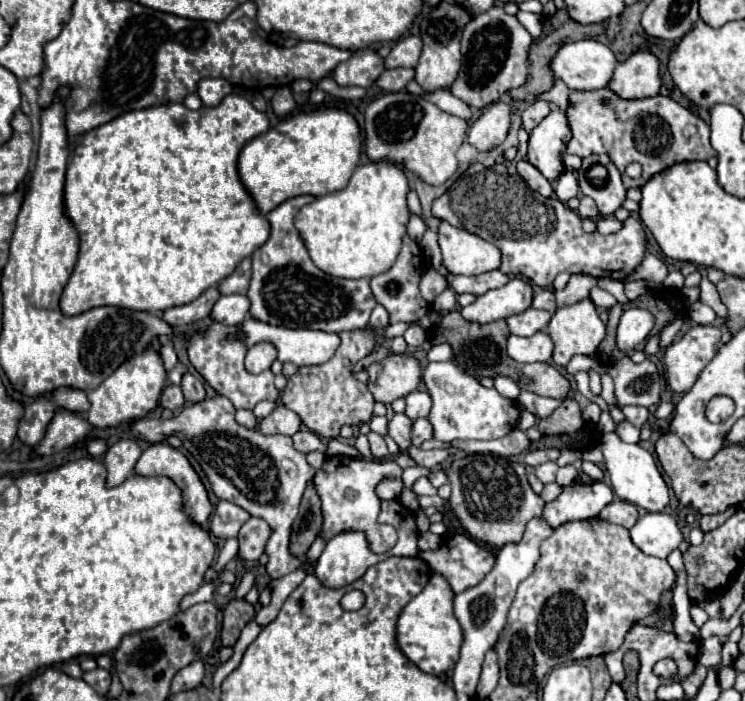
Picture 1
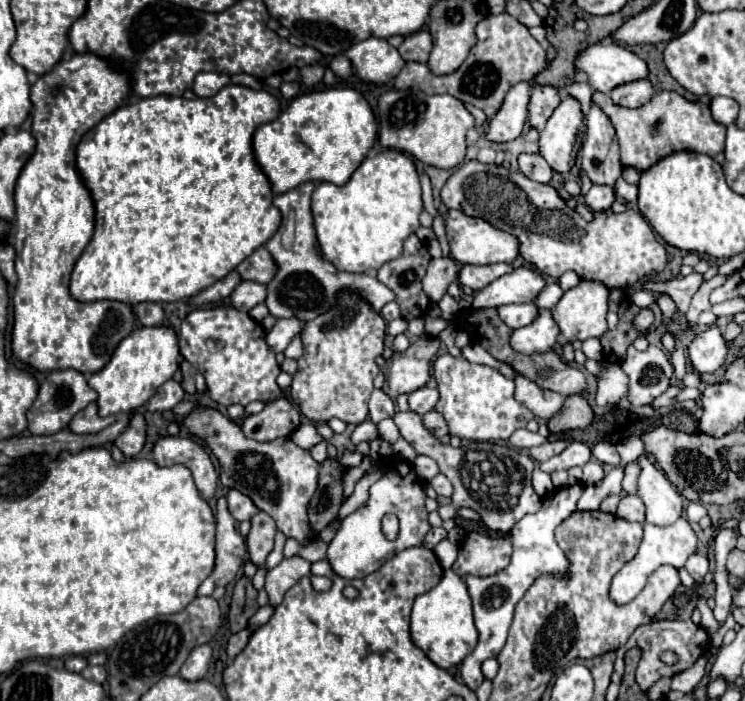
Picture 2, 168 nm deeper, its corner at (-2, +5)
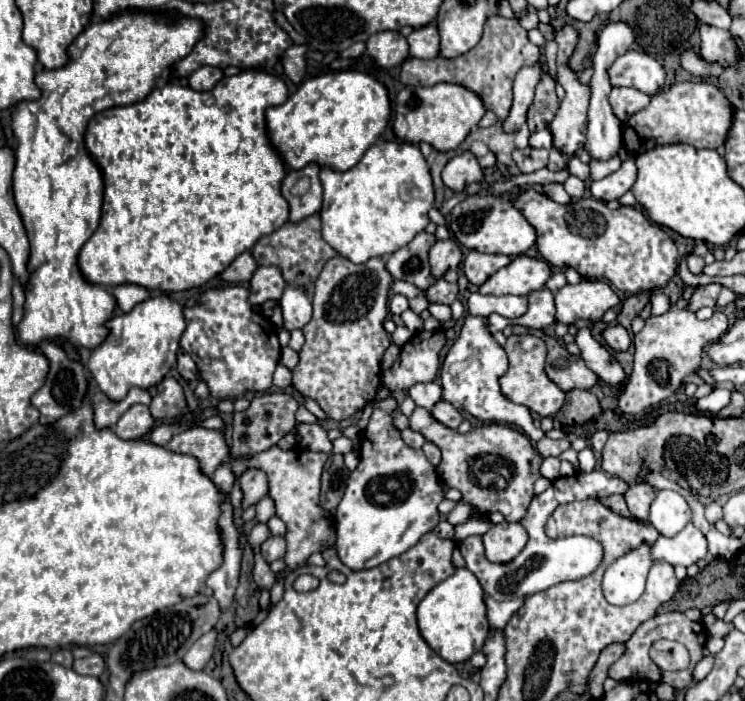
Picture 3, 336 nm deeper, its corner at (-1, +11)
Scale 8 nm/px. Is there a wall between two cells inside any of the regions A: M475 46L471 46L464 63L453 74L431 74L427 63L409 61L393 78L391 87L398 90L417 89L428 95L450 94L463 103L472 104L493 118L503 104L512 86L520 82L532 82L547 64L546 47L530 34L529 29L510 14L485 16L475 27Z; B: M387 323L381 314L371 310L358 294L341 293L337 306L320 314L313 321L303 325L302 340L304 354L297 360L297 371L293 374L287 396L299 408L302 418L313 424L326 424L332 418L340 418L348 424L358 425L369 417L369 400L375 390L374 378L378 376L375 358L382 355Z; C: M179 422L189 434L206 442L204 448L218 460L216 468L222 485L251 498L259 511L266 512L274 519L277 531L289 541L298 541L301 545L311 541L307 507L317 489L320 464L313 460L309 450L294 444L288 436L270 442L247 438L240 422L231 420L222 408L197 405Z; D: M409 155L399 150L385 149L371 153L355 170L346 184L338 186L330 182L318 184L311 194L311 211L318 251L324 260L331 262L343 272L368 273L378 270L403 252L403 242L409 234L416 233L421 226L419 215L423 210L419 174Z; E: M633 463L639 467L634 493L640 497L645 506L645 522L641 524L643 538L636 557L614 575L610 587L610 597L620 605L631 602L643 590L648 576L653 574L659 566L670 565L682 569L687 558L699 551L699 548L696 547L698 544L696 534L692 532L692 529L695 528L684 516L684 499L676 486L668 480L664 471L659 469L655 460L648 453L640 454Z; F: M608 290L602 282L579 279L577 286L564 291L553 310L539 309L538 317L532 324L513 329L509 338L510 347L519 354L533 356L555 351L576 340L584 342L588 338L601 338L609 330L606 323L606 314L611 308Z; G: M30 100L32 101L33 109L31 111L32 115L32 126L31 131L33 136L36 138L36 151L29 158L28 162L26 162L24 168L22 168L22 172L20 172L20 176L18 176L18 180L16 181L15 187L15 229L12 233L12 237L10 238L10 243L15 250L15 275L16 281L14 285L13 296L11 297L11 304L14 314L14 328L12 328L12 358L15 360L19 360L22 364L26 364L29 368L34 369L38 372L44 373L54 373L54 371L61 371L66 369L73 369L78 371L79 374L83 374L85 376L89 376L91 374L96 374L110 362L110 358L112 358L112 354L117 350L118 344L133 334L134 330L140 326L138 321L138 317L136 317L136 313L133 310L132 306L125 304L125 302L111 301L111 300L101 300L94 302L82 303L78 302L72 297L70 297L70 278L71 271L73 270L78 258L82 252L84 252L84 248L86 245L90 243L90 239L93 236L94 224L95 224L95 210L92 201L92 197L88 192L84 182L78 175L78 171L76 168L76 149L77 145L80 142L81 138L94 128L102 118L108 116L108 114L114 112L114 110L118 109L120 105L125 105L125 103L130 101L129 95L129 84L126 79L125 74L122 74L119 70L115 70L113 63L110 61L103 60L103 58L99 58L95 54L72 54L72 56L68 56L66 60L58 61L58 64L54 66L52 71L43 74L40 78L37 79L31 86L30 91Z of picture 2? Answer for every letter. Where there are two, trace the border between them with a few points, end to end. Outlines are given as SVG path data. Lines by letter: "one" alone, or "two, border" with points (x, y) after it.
A: one
B: one
C: one
D: one
E: two, border (683, 516), (678, 517), (667, 525), (657, 525), (649, 521), (645, 522)
F: two, border (551, 310), (551, 315), (558, 327), (556, 338), (558, 347)
G: one

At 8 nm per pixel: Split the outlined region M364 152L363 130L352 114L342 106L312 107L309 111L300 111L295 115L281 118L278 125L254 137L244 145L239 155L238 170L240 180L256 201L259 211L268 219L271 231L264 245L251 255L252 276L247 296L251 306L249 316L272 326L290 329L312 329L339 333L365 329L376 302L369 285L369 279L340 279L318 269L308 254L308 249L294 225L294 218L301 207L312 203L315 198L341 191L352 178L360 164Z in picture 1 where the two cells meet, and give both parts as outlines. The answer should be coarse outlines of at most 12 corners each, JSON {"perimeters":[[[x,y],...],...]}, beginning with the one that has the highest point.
{"perimeters":[[[340,105],[248,141],[240,180],[267,214],[341,191],[363,130]],[[312,195],[265,214],[249,316],[272,326],[365,329],[369,279],[318,269],[294,225]]]}

